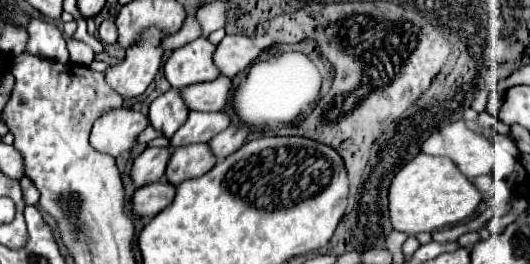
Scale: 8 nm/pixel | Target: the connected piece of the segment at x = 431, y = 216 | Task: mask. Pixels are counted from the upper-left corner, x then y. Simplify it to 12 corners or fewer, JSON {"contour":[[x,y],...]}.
{"contour":[[418,154],[390,184],[390,222],[414,236],[488,202],[446,156]]}

